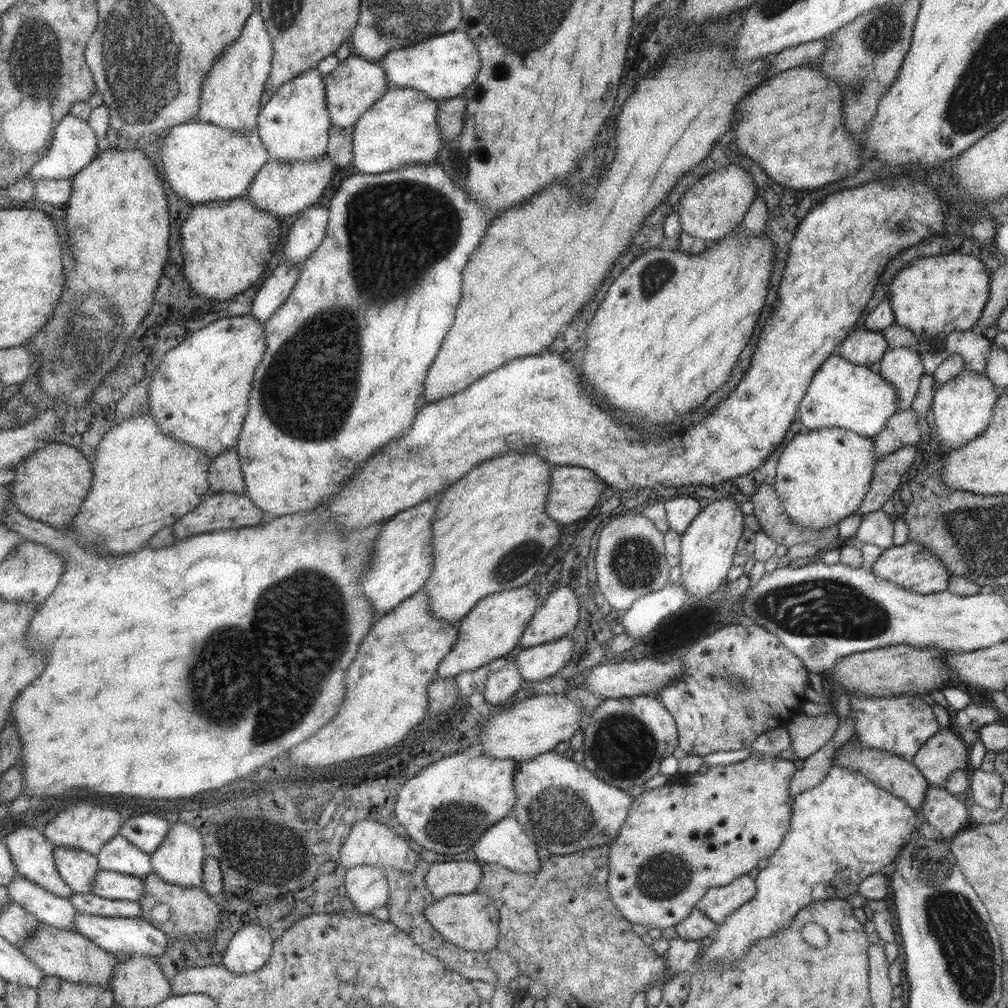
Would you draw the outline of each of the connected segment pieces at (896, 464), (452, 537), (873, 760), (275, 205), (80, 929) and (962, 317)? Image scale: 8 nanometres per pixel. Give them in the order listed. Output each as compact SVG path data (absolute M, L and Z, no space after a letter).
M901 445L897 450L882 456L875 464L872 479L860 505L854 514L867 514L879 510L891 497L899 484L899 478L913 464L916 446Z
M515 451L481 461L478 465L475 465L475 468L470 473L465 474L458 481L455 481L453 485L449 485L446 488L445 493L442 495L442 500L440 500L440 504L436 508L436 516L434 517L434 524L432 524L431 544L434 546L434 570L432 570L430 578L422 585L423 590L427 591L428 594L426 598L430 604L430 611L437 620L441 619L448 623L459 621L474 608L477 601L484 599L488 594L523 586L535 576L537 568L541 566L541 563L549 554L549 550L553 548L553 544L557 542L559 528L562 527L558 522L549 518L545 510L550 476L552 476L552 466L551 463L544 461L543 458L539 458L538 454L533 452L531 454L523 454Z
M848 741L834 751L832 764L838 764L838 766L842 766L842 768L846 768L846 770L861 773L875 786L878 786L879 788L894 794L896 798L903 800L911 810L916 813L921 810L923 795L925 790L927 790L927 787L929 787L929 784L919 770L913 766L911 761L903 760L897 755L887 751L871 750L871 748L859 744L857 741Z
M327 155L320 156L310 161L287 162L271 158L261 169L249 190L247 198L257 205L259 210L273 214L277 218L285 216L298 216L309 207L320 203L319 198L329 188L333 176L335 176L334 160Z
M77 913L74 918L74 931L90 938L95 944L111 953L119 954L145 954L159 958L167 952L170 936L144 917L123 918L103 917L94 914Z
M943 254L917 258L907 268L897 272L889 284L885 298L890 302L895 324L908 329L916 337L933 337L973 329L987 302L989 291L990 275L983 262L965 254Z

